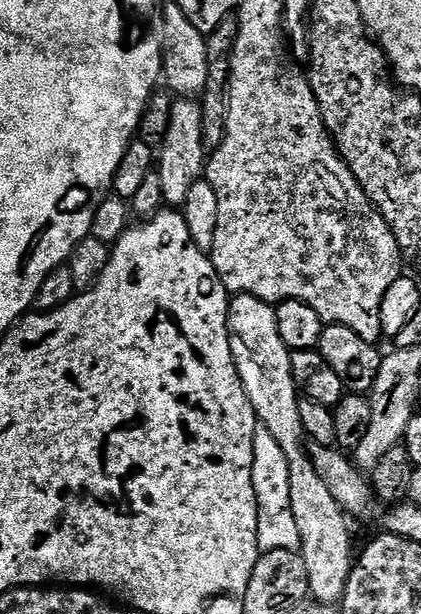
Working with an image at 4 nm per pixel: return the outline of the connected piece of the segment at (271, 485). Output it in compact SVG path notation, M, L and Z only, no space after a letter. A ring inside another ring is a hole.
M261 425L254 434L252 485L256 489L256 505L258 506L259 552L272 549L298 551L301 539L292 513L291 490L288 485L288 457L284 457L284 449L280 449L276 437L272 437L272 433L268 433L268 429Z

